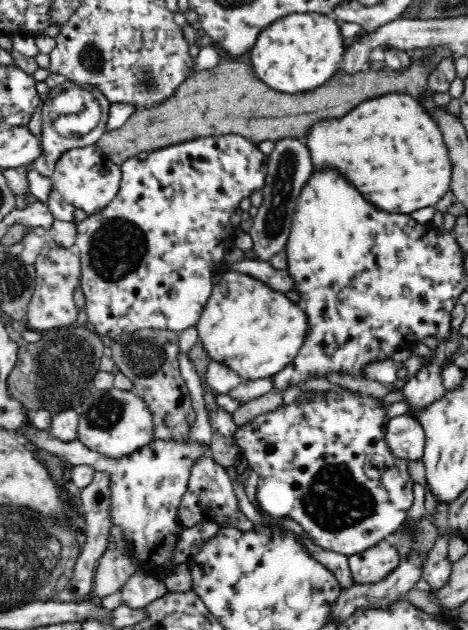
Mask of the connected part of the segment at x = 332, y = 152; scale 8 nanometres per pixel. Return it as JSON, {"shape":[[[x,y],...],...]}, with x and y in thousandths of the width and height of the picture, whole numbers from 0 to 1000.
{"shape":[[[827,148],[814,156],[771,162],[724,190],[677,194],[645,222],[662,240],[671,273],[673,267],[716,263],[788,321],[818,337],[878,341],[895,332],[929,327],[962,298],[966,260],[955,251],[947,216],[921,181],[876,149]]]}

